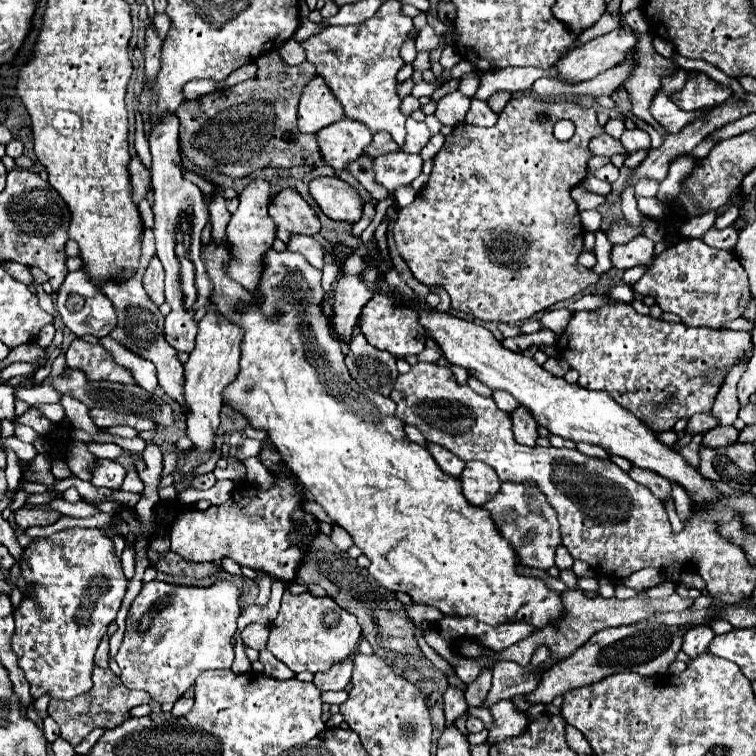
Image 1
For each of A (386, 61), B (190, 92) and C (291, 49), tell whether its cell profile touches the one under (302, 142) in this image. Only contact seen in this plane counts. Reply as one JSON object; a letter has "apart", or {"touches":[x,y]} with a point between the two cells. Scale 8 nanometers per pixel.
{"A":{"touches":[313,64]},"B":{"touches":[200,96]},"C":{"touches":[286,61]}}

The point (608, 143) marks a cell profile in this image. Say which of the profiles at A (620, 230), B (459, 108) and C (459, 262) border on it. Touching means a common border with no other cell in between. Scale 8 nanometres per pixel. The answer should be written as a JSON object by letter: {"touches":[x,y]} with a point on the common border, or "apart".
{"A":"apart","B":"apart","C":{"touches":[590,140]}}

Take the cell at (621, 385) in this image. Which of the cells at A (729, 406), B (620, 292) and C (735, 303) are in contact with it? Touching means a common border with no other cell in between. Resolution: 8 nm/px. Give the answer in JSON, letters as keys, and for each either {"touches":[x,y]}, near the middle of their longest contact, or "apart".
{"A":{"touches":[724,382]},"B":{"touches":[616,299]},"C":{"touches":[699,326]}}

